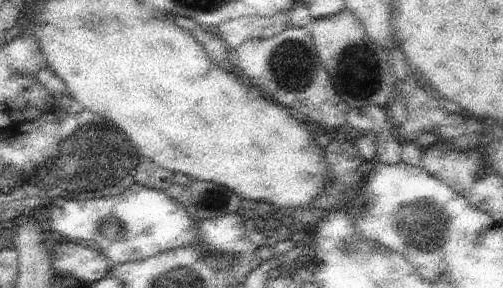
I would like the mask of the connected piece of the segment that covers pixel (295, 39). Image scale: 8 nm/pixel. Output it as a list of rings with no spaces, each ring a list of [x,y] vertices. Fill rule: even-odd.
[[[289,26],[279,36],[243,42],[234,54],[235,64],[266,96],[309,123],[339,128],[347,124],[350,106],[335,92],[331,77],[317,56],[309,28]]]

